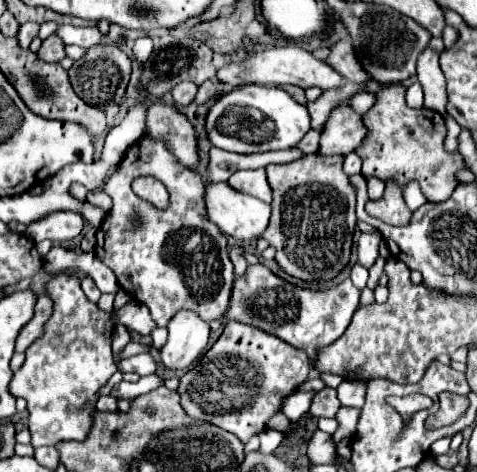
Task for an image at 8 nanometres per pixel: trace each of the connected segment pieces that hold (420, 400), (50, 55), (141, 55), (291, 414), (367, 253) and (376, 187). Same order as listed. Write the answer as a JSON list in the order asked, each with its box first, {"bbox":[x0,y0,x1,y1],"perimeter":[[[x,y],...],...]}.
[{"bbox":[388,393,433,420],"perimeter":[[[420,393],[405,397],[391,396],[388,397],[388,403],[394,406],[405,420],[420,409],[430,408],[433,405],[433,401],[429,397]]]},{"bbox":[38,36,66,62],"perimeter":[[[48,36],[44,42],[42,42],[42,46],[40,46],[40,50],[38,50],[38,56],[42,58],[42,60],[46,60],[46,62],[60,62],[64,56],[66,56],[66,52],[64,52],[64,42],[60,40],[60,36]]]},{"bbox":[132,36,152,66],"perimeter":[[[148,36],[138,38],[132,46],[132,58],[144,66],[146,60],[150,58],[150,54],[152,54],[152,38],[148,38]]]},{"bbox":[284,390,316,422],"perimeter":[[[298,390],[298,392],[294,392],[292,396],[288,396],[288,398],[284,400],[284,414],[286,414],[290,420],[294,420],[294,422],[300,420],[300,418],[308,412],[314,394],[316,394],[316,390],[310,390],[310,392]]]},{"bbox":[358,232,380,268],"perimeter":[[[374,232],[374,234],[362,234],[360,240],[358,240],[358,262],[364,266],[364,268],[370,268],[374,266],[376,258],[378,258],[378,246],[380,246],[380,236]]]},{"bbox":[366,177,385,200],"perimeter":[[[366,177],[367,192],[371,200],[380,200],[384,193],[385,185],[382,180],[374,177]]]}]

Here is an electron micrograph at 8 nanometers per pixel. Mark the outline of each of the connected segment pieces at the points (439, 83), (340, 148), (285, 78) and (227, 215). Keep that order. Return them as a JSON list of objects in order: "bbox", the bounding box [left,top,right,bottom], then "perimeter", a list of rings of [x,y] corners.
[{"bbox":[418,48,446,114],"perimeter":[[[426,48],[418,58],[418,82],[424,88],[424,108],[446,114],[446,80],[438,64],[438,54]]]},{"bbox":[320,106,366,156],"perimeter":[[[340,106],[332,112],[330,120],[324,126],[322,140],[320,140],[320,154],[322,156],[346,156],[358,148],[364,140],[366,128],[358,114],[350,106]]]},{"bbox":[218,46,344,90],"perimeter":[[[284,46],[284,48],[270,48],[270,50],[260,50],[252,52],[248,60],[240,64],[226,64],[224,68],[218,70],[218,78],[224,84],[240,86],[240,84],[272,84],[272,86],[282,86],[282,84],[294,84],[300,88],[310,88],[318,86],[322,90],[332,90],[344,84],[344,78],[326,62],[314,58],[312,52],[298,48],[298,46]]]},{"bbox":[206,182,270,242],"perimeter":[[[226,182],[210,184],[206,188],[206,208],[208,218],[230,238],[238,242],[256,242],[270,222],[270,206],[254,196],[246,196],[242,192],[234,192]]]}]

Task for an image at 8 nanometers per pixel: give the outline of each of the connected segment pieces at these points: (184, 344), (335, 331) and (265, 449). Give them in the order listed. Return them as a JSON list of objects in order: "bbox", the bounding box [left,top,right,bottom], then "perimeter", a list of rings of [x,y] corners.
[{"bbox":[160,310,210,370],"perimeter":[[[182,310],[168,324],[168,342],[160,352],[166,368],[184,370],[206,348],[210,336],[208,324],[194,312]]]},{"bbox":[224,264,360,364],"perimeter":[[[264,264],[248,266],[246,278],[236,278],[234,282],[234,296],[230,300],[230,312],[224,318],[238,320],[244,324],[254,324],[294,348],[300,348],[308,354],[310,362],[314,364],[318,350],[336,342],[348,328],[352,314],[358,308],[360,292],[350,284],[350,278],[330,290],[306,290],[296,288],[282,278],[274,276]]]},{"bbox":[260,430,282,454],"perimeter":[[[268,430],[268,432],[264,432],[262,434],[262,446],[260,446],[260,452],[262,454],[272,454],[278,446],[280,446],[280,442],[282,442],[282,434],[280,432],[274,432],[274,430]]]}]

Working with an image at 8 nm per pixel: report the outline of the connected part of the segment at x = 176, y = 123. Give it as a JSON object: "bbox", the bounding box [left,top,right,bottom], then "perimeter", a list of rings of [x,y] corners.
{"bbox":[144,102,198,170],"perimeter":[[[154,102],[148,110],[148,124],[144,134],[162,136],[172,148],[172,152],[182,160],[182,164],[196,170],[198,166],[196,128],[180,110],[176,110],[174,104]]]}

